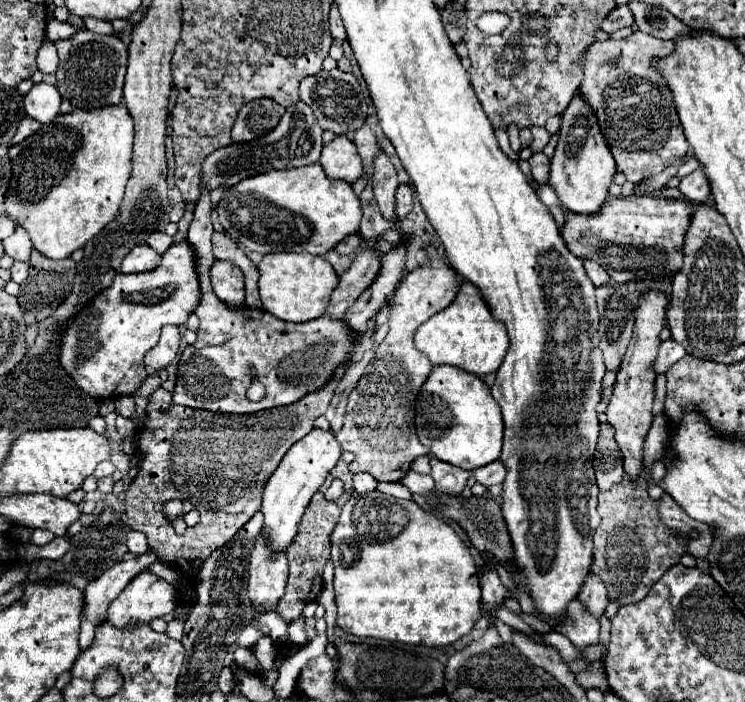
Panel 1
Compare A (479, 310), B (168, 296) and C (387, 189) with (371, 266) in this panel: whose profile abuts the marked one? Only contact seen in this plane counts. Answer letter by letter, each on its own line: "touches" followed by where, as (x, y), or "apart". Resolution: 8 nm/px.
A: apart
B: apart
C: apart

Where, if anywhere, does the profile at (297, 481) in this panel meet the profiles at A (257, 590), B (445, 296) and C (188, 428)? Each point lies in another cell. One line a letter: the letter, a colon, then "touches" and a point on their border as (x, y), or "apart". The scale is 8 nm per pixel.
A: touches (270, 547)
B: touches (337, 442)
C: touches (278, 465)

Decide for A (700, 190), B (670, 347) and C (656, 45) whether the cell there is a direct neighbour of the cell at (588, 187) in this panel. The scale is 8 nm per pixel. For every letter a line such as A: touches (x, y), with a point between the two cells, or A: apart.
A: apart
B: apart
C: touches (600, 128)

